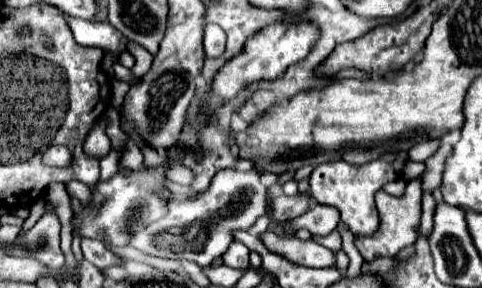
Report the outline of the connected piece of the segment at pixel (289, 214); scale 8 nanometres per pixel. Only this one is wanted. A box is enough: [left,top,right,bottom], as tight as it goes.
[269,195,309,221]

